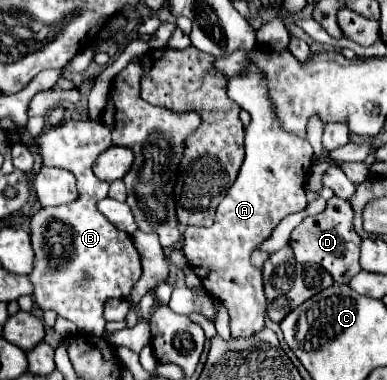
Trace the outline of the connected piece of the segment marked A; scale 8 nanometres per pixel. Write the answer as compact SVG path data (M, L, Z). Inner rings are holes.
M248 61L246 69L228 81L228 97L252 115L246 127L246 159L234 185L218 205L214 225L208 229L186 227L182 251L206 293L226 305L232 339L250 339L264 329L266 317L262 271L250 263L250 253L272 235L274 227L286 215L302 211L308 205L304 187L314 163L314 151L306 139L282 129L272 109L274 103L268 99L266 77L256 63Z

